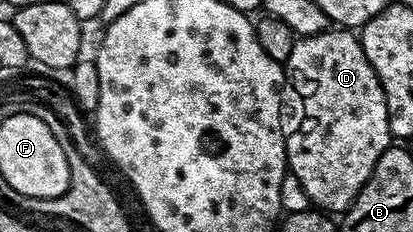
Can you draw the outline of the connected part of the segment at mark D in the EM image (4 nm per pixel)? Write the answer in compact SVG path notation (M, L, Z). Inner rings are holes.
M329 27L324 33L301 37L297 40L294 51L290 51L290 59L286 63L286 81L289 86L292 84L292 89L300 96L300 105L304 108L304 118L297 123L296 130L294 130L293 133L289 132L287 134L284 143L287 168L290 170L291 176L296 177L298 183L302 183L309 202L311 202L317 210L323 211L328 215L343 215L347 213L348 208L354 203L358 191L368 182L370 175L374 171L374 167L378 163L378 159L390 145L386 99L384 98L384 92L380 86L378 75L373 71L371 63L366 59L364 46L361 45L359 36L357 36L355 32L343 27Z

